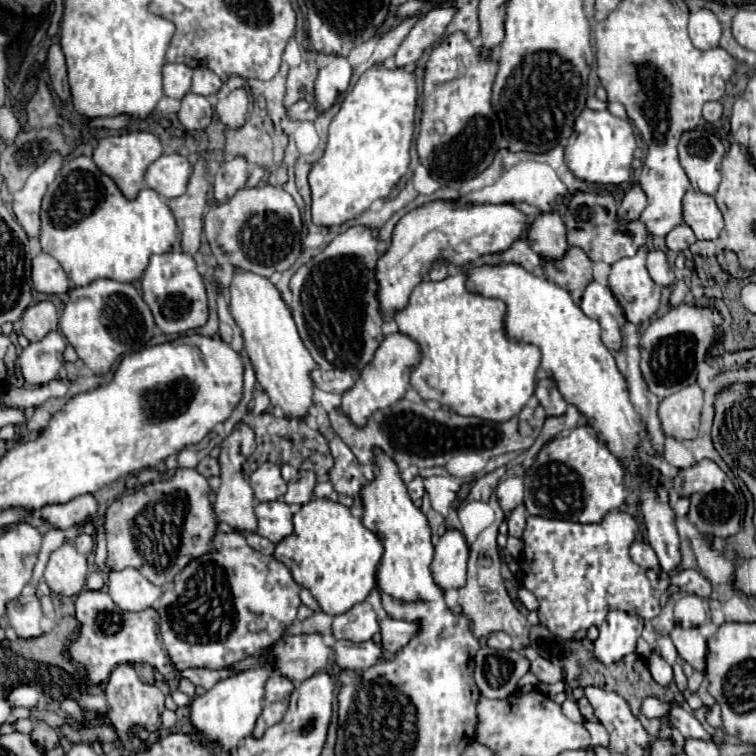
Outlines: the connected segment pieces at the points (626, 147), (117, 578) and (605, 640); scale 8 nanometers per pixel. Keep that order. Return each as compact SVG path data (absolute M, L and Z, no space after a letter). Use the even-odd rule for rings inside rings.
M584 109L575 120L573 134L565 148L565 162L569 170L577 178L585 182L595 182L595 184L621 184L629 180L633 152L637 148L631 122L617 118L607 110L595 112L601 110Z
M135 568L113 570L109 574L107 588L113 602L129 612L151 608L161 596L161 590L143 578Z
M623 610L609 612L595 640L595 658L603 664L613 664L635 652L635 642L641 636L643 624L645 620L637 614L627 614Z

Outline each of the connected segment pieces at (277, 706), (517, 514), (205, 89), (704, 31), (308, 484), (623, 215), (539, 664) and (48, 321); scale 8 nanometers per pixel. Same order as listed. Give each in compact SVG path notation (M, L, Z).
M279 700L279 702L273 702L273 704L267 704L261 712L261 716L257 718L257 724L255 724L255 730L253 730L253 736L261 736L269 726L277 724L283 714L287 712L287 700Z
M521 504L521 506L517 506L511 512L511 516L507 520L507 524L509 524L509 536L521 536L523 534L523 528L525 528L525 522L527 522L527 510Z
M197 66L193 70L191 92L201 94L201 96L211 96L211 94L217 94L219 88L221 88L221 78L215 72L211 72L209 68L203 68L203 66Z
M707 10L693 12L689 16L689 38L699 50L715 48L721 38L721 26L719 20L715 20L715 14Z
M301 470L299 478L295 482L289 482L289 490L283 496L283 500L287 504L299 504L299 506L303 506L303 504L307 504L313 498L315 484L317 484L315 474L307 472L307 470Z
M635 184L635 186L631 186L631 188L627 190L627 194L623 196L623 200L621 200L621 204L619 204L617 218L619 218L621 222L635 220L635 218L641 216L641 212L645 210L645 206L647 206L647 196L645 196L645 192L641 190L641 186Z
M537 658L531 662L531 672L541 680L541 682L547 682L547 684L553 684L553 682L559 682L563 680L563 670L553 666L549 660L545 658Z
M43 300L37 302L33 306L27 308L27 312L23 312L23 336L29 342L37 342L41 340L47 332L57 328L57 308L53 306L53 302Z

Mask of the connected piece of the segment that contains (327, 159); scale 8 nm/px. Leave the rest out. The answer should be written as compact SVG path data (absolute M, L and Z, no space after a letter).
M383 66L369 68L355 88L345 96L341 110L329 124L329 138L323 156L309 170L309 186L311 186L311 214L313 224L317 226L341 226L347 220L357 218L377 198L387 198L391 188L399 182L399 178L409 168L409 148L413 142L415 130L415 108L417 108L417 84L415 74L405 68L385 70Z

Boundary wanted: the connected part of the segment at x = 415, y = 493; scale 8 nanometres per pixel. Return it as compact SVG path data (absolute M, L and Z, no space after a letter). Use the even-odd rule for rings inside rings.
M415 476L409 484L407 484L407 490L409 490L409 496L411 496L411 500L415 502L415 500L421 500L421 496L423 496L423 478L421 476Z

